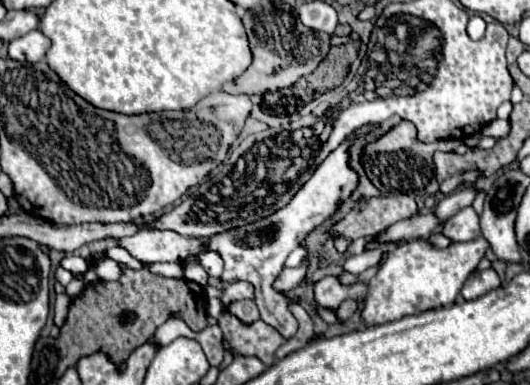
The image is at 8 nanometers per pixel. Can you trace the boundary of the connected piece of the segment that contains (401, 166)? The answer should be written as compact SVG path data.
M401 120L387 134L379 136L363 148L361 166L371 180L371 184L383 194L413 194L413 196L433 196L439 192L439 180L435 176L433 154L437 150L455 150L461 140L437 140L431 144L417 140L417 130L411 122Z

